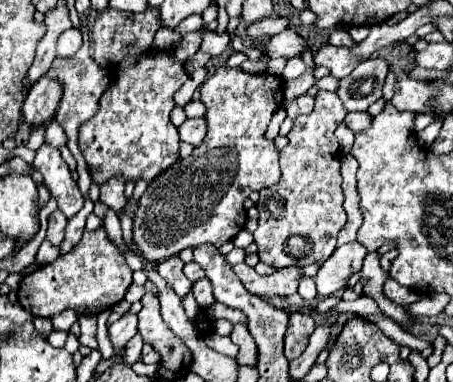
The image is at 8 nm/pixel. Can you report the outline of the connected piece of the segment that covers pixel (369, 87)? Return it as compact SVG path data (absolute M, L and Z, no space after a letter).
M364 60L348 78L340 80L338 96L346 112L366 112L370 104L382 98L382 86L390 70L388 60Z

